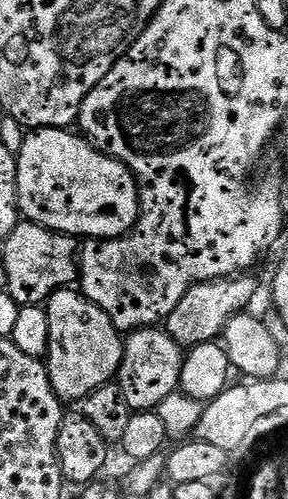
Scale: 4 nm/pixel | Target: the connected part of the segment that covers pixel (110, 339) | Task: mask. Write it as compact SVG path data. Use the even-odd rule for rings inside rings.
M82 290L56 291L47 300L45 310L49 317L49 349L45 356L49 381L64 404L75 405L118 376L125 339L105 312L83 296Z

